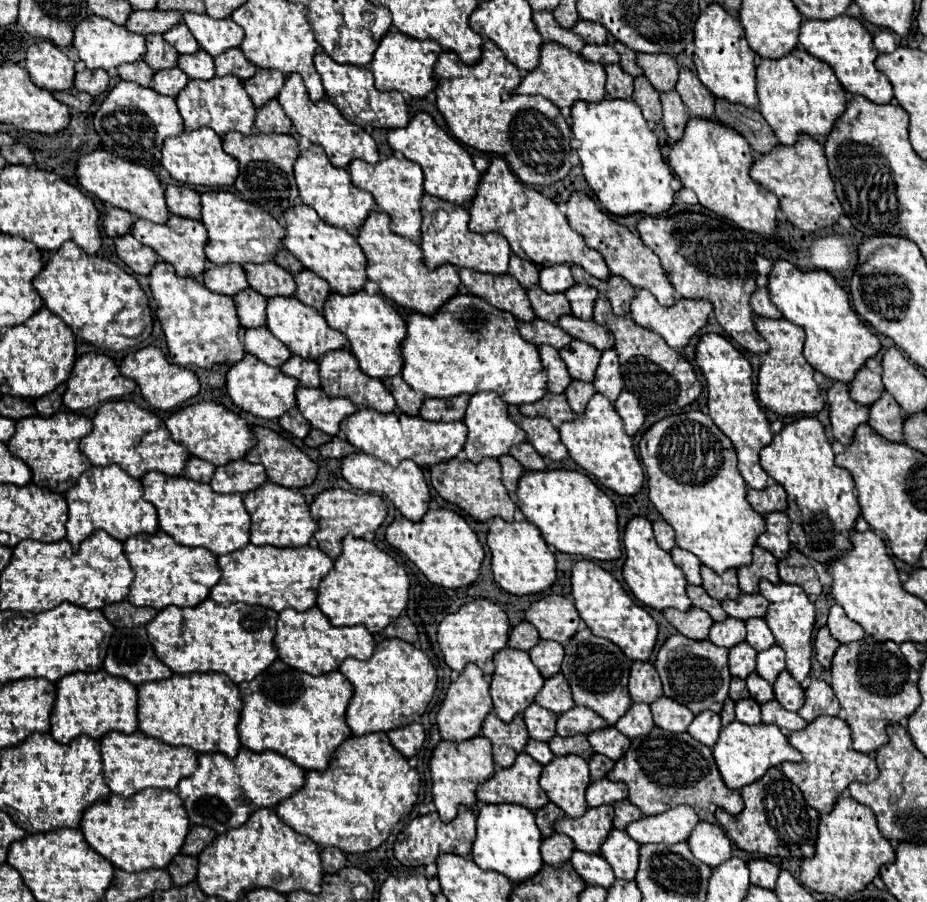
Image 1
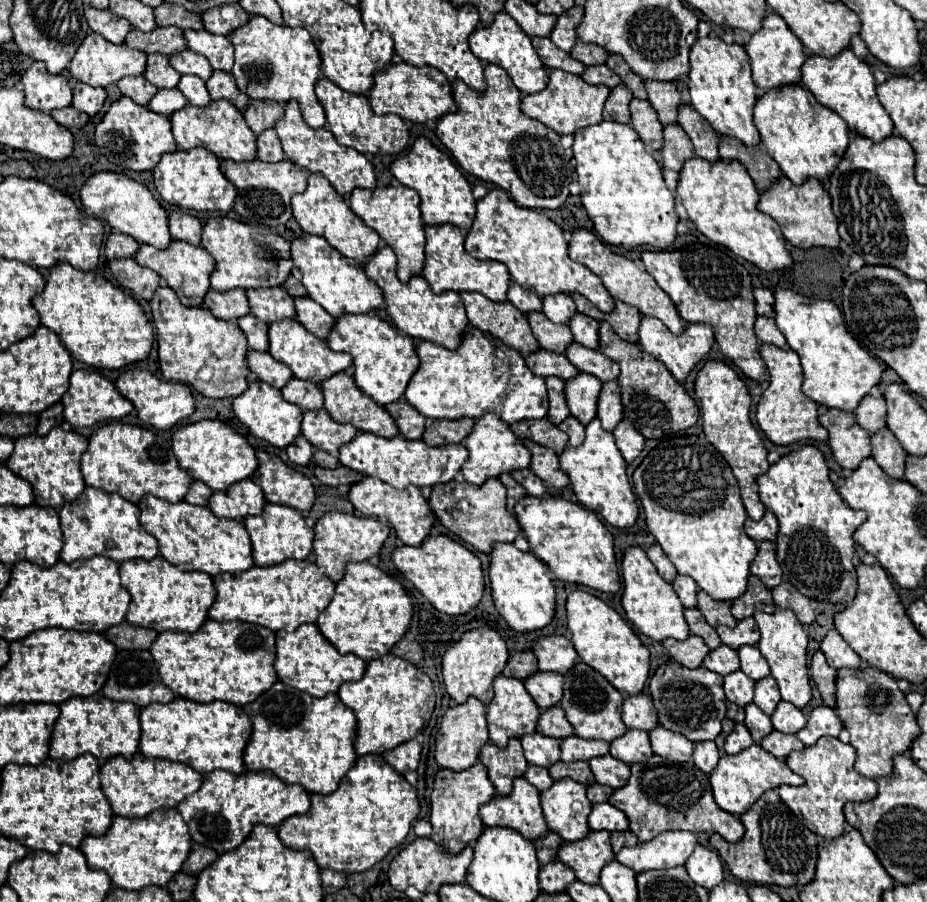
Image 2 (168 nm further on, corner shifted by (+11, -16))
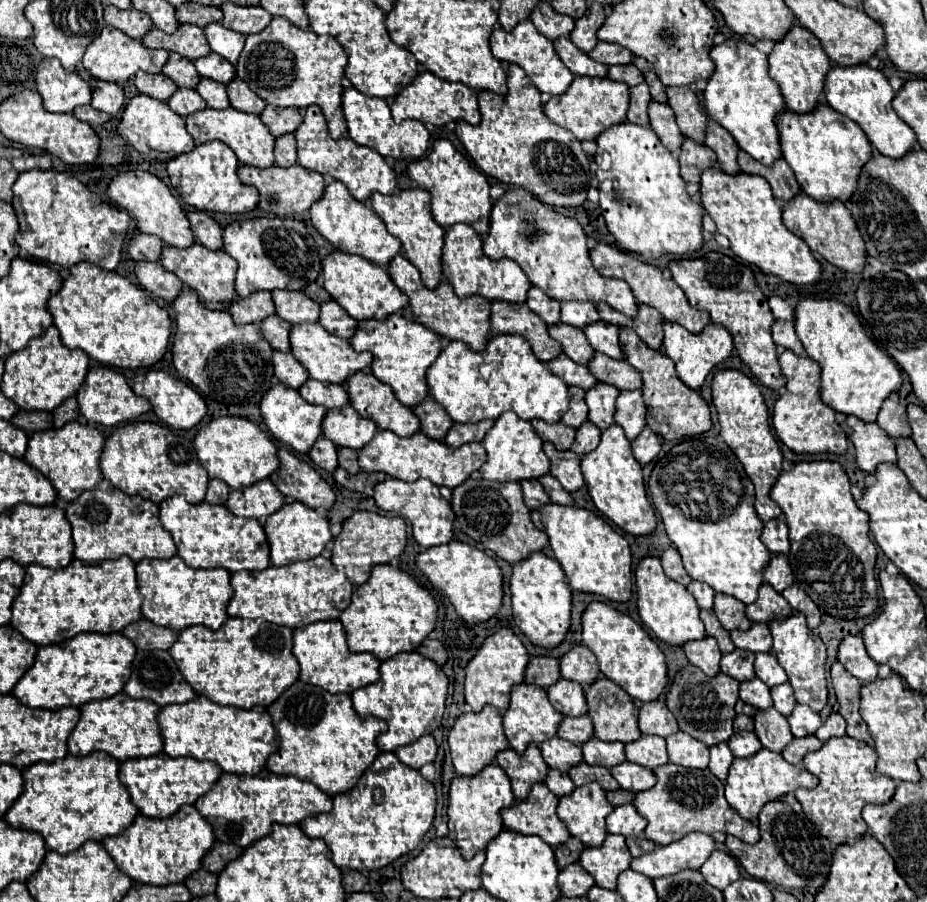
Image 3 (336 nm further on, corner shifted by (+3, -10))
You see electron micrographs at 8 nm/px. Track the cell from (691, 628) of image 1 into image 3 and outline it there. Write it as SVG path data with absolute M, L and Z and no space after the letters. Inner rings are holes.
M706 636L702 640L694 640L694 642L686 642L684 652L690 660L690 664L698 666L704 674L708 676L716 676L720 672L720 658L722 652L718 650L718 644L714 638Z

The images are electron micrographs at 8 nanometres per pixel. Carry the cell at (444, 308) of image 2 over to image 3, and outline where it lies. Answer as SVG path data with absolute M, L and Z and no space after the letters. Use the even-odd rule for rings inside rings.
M398 254L390 262L388 272L394 284L410 298L410 310L418 322L450 340L460 340L468 344L472 350L484 350L490 340L490 300L480 296L452 296L452 286L448 282L442 282L436 290L428 290L424 282L420 282L420 272L408 262L408 258L404 258L404 254Z

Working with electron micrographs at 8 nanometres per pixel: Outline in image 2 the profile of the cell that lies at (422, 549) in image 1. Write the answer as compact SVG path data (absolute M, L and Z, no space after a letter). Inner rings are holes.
M446 534L428 536L420 546L398 546L392 552L394 566L418 588L418 592L444 614L466 614L472 610L484 592L484 576L480 560L466 546Z

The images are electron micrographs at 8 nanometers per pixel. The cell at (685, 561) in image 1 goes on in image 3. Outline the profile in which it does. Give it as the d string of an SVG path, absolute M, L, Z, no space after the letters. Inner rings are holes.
M692 582L690 586L688 586L688 592L696 598L696 602L698 602L698 606L700 608L712 608L714 606L714 590L708 586L708 584L702 584L702 582Z

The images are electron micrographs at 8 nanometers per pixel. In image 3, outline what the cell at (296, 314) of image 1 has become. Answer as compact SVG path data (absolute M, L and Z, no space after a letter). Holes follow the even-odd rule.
M320 324L292 326L290 344L292 344L292 354L310 372L310 378L320 380L320 382L328 382L328 384L344 384L346 378L350 378L354 372L360 372L372 364L372 354L352 350L352 344L348 340L330 334Z

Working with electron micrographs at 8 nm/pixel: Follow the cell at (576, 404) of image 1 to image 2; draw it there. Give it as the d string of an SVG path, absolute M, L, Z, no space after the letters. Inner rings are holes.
M568 416L558 428L570 436L570 446L580 446L584 442L584 424L574 416Z

